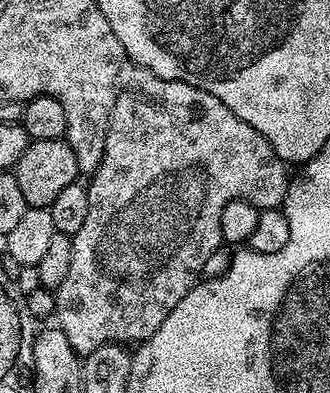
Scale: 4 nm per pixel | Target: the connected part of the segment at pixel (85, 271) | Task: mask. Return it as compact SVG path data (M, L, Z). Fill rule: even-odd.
M124 62L121 70L117 74L117 94L113 102L113 114L109 118L109 130L105 138L105 154L101 158L101 166L90 177L91 184L86 185L89 200L89 212L82 223L81 230L71 237L72 257L70 259L69 274L60 284L59 288L54 289L55 293L55 315L54 323L65 334L65 338L69 338L69 346L73 346L73 350L78 352L80 357L88 356L93 350L97 350L97 346L105 346L106 344L114 344L116 342L128 342L127 340L135 340L134 342L142 342L147 340L161 326L161 322L165 322L165 318L169 318L169 314L173 310L173 306L177 306L177 302L181 302L181 298L185 298L185 294L189 294L189 290L195 287L197 281L204 275L203 267L211 260L211 255L223 244L223 235L221 234L221 210L225 210L225 206L229 206L229 202L234 200L247 200L250 204L254 204L256 208L262 210L267 208L278 208L282 205L283 200L287 197L287 185L289 183L289 168L284 160L276 154L273 146L263 137L257 130L253 130L253 126L249 126L249 122L245 122L241 118L237 118L237 114L233 114L233 110L229 110L229 106L225 106L225 102L221 102L221 98L213 98L213 94L209 94L205 90L201 90L197 86L189 86L185 82L177 82L176 80L166 80L157 74L153 74L149 70L145 70L140 64L132 64Z

